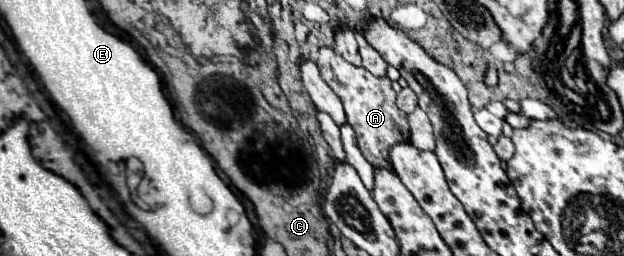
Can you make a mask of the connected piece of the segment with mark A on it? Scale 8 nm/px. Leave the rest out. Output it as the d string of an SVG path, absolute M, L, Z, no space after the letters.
M321 48L315 56L315 64L323 80L331 86L331 90L341 98L347 114L349 126L355 130L359 150L375 168L391 170L391 146L395 142L409 142L409 122L407 114L395 104L395 90L391 88L389 78L377 78L371 72L349 64L345 58L337 56L331 48Z

